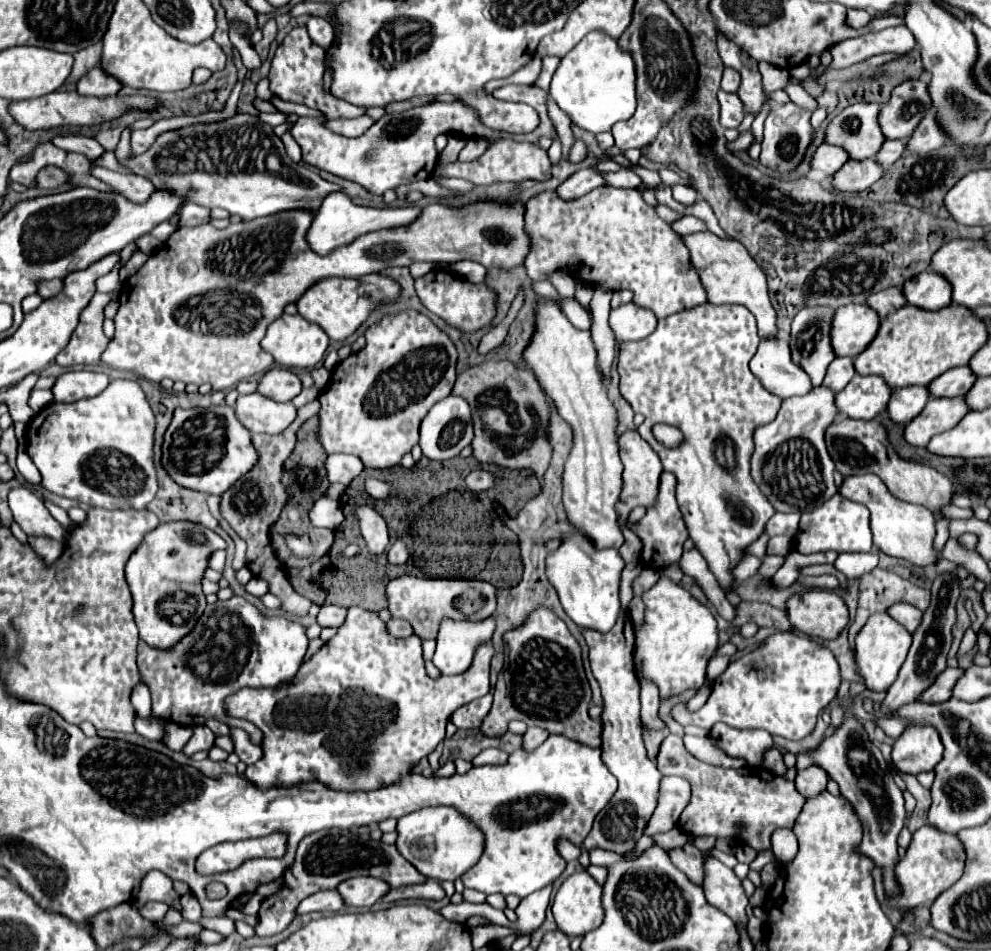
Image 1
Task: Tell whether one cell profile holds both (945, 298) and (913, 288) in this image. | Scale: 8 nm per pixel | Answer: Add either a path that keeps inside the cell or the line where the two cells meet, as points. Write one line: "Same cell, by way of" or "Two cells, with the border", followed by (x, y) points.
Same cell, by way of (929, 280)

